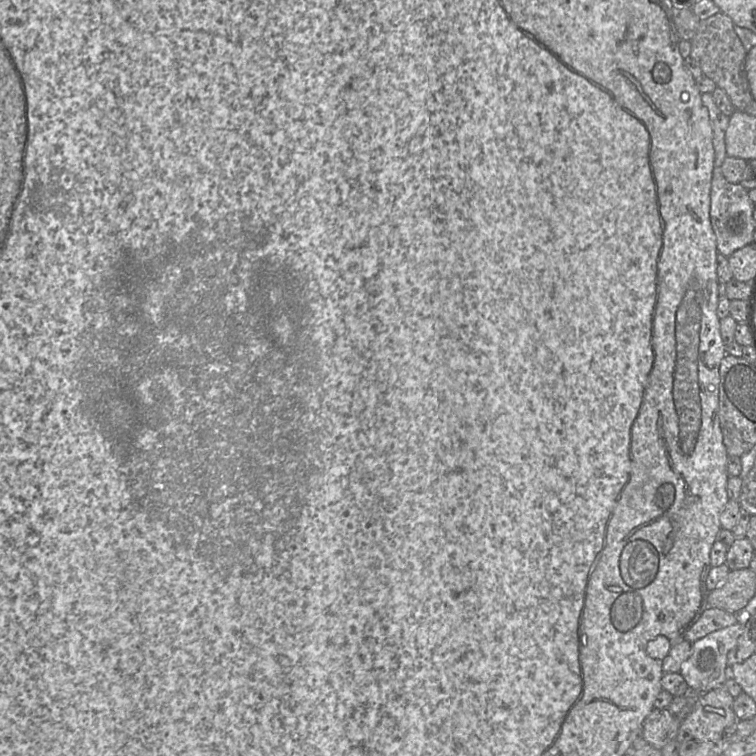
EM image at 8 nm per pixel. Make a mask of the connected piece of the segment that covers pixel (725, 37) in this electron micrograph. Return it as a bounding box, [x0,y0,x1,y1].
[689,11,753,111]

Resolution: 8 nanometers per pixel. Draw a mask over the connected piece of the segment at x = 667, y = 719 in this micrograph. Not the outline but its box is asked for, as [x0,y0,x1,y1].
[642,708,681,750]

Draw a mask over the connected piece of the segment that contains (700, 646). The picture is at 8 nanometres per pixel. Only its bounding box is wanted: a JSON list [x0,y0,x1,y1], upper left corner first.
[679,618,742,694]

